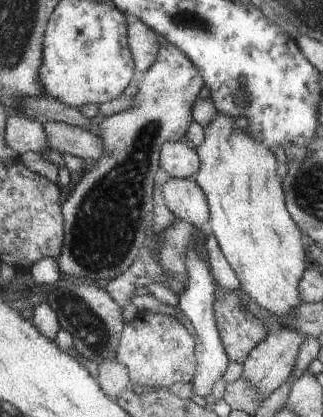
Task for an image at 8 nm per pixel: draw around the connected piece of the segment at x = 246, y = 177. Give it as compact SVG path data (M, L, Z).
M220 113L217 118L211 122L211 126L207 126L205 143L202 146L196 147L195 150L197 150L199 154L202 166L194 179L200 185L203 192L205 192L205 196L208 197L210 205L210 223L207 226L207 231L214 234L222 254L235 272L240 282L240 287L243 288L244 292L259 307L270 312L272 316L282 317L282 322L287 325L288 321L294 316L294 313L297 313L297 308L299 308L302 303L300 283L303 279L304 271L306 270L305 252L303 252L303 246L301 246L301 228L299 228L296 221L292 218L292 214L289 213L288 205L286 204L283 177L277 174L277 158L275 158L275 154L269 151L263 144L260 144L255 138L251 137L243 126L243 122L229 116L221 115Z

